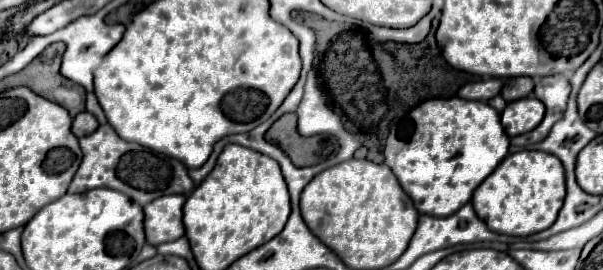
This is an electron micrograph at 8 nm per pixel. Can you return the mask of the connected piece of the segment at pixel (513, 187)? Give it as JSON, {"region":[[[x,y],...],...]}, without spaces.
{"region":[[[521,150],[509,154],[483,184],[473,192],[477,216],[499,234],[529,236],[549,228],[561,210],[565,198],[565,172],[559,158],[539,150]]]}

